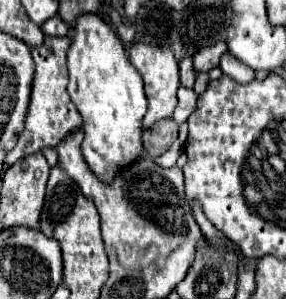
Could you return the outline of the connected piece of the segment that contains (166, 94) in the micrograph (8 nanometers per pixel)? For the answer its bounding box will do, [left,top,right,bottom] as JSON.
[129,42,179,130]

